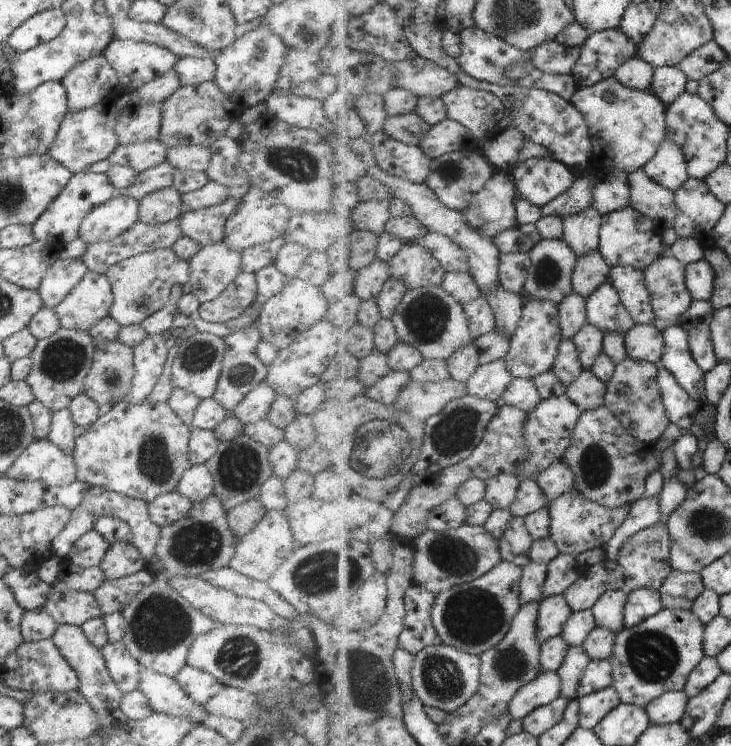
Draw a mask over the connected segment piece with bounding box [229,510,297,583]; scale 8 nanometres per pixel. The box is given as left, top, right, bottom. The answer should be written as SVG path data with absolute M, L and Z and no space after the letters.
M268 510L266 516L260 520L256 528L239 538L236 556L230 560L229 567L252 580L267 583L276 569L296 550L296 542L292 538L288 518L282 510Z

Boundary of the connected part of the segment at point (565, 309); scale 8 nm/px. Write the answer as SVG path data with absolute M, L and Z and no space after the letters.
M570 295L562 304L560 304L560 324L562 325L563 338L574 340L578 332L590 322L587 298L578 295Z

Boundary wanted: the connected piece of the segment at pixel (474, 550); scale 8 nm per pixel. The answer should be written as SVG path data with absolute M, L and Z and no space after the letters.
M464 523L460 528L450 529L446 532L436 532L428 530L413 543L415 547L415 582L420 586L426 586L440 595L456 585L467 584L482 578L491 570L494 570L503 561L501 553L501 542L498 542L492 532L488 532L486 527Z

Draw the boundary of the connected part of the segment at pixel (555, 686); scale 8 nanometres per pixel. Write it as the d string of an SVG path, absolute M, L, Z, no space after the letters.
M543 671L535 682L527 684L510 704L514 719L524 721L537 708L548 706L562 697L562 676L559 672Z

